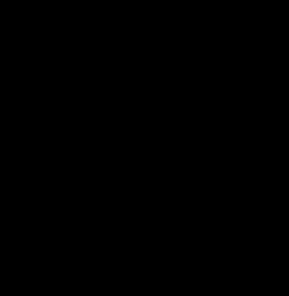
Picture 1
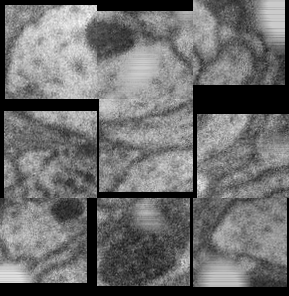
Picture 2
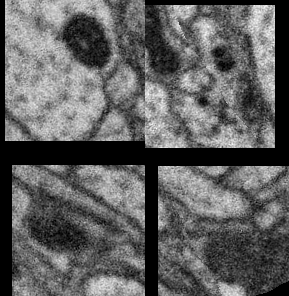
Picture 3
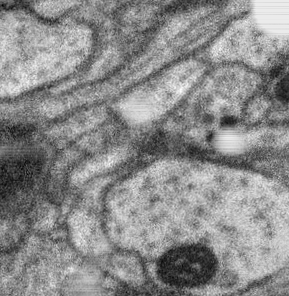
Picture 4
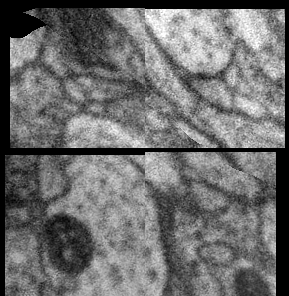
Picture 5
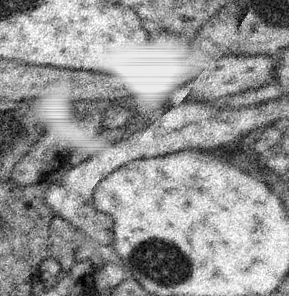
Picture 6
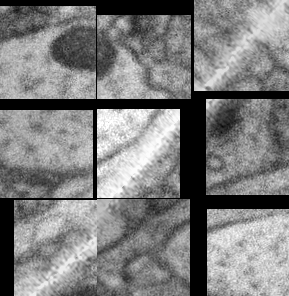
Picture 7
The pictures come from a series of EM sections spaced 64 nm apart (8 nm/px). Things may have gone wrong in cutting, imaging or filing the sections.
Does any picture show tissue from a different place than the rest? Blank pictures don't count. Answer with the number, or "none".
none

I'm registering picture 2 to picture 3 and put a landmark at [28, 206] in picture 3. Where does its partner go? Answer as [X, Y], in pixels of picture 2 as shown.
[109, 271]

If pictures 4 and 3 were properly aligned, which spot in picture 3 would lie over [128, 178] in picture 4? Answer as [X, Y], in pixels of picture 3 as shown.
[32, 131]

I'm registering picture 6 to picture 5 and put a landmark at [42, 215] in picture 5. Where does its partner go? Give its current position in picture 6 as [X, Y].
[116, 264]

